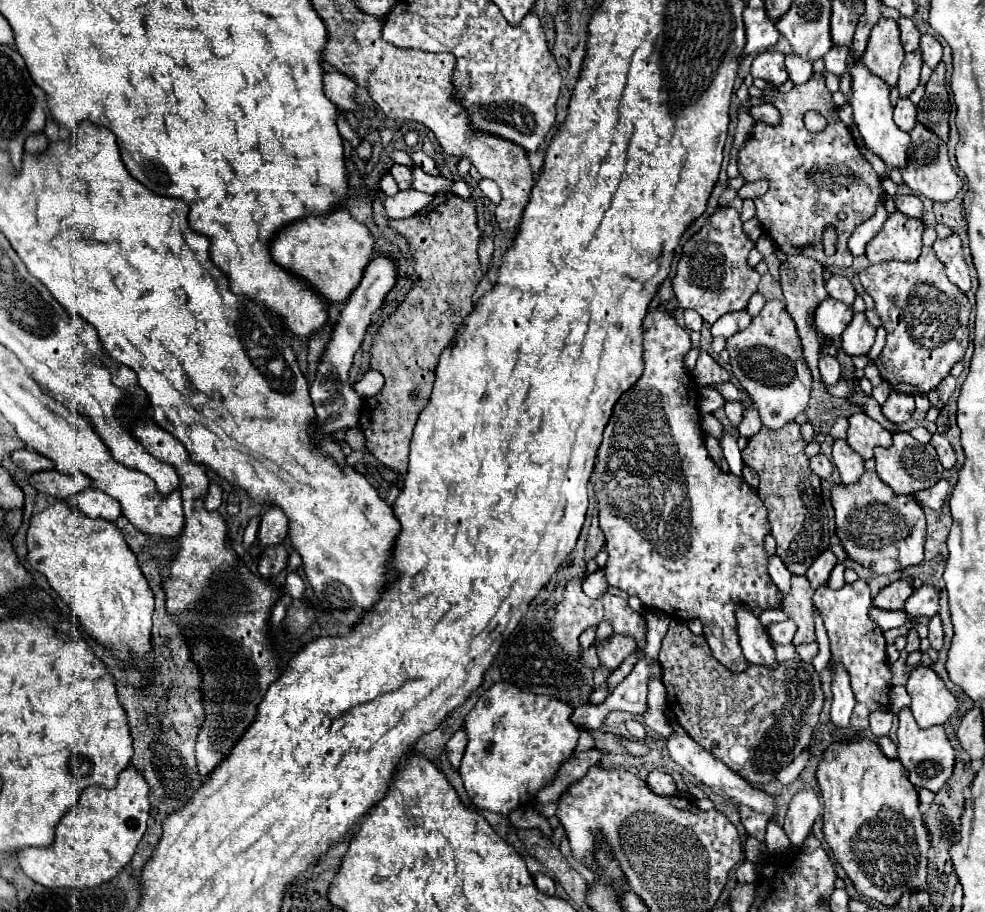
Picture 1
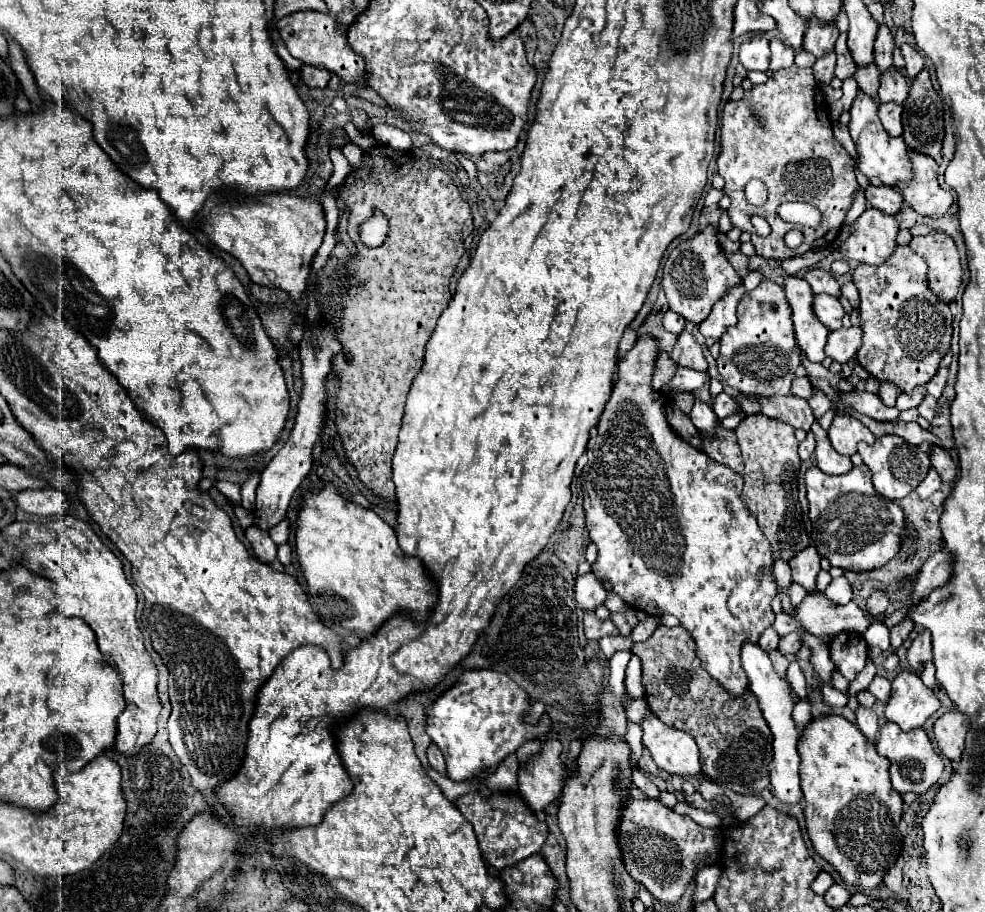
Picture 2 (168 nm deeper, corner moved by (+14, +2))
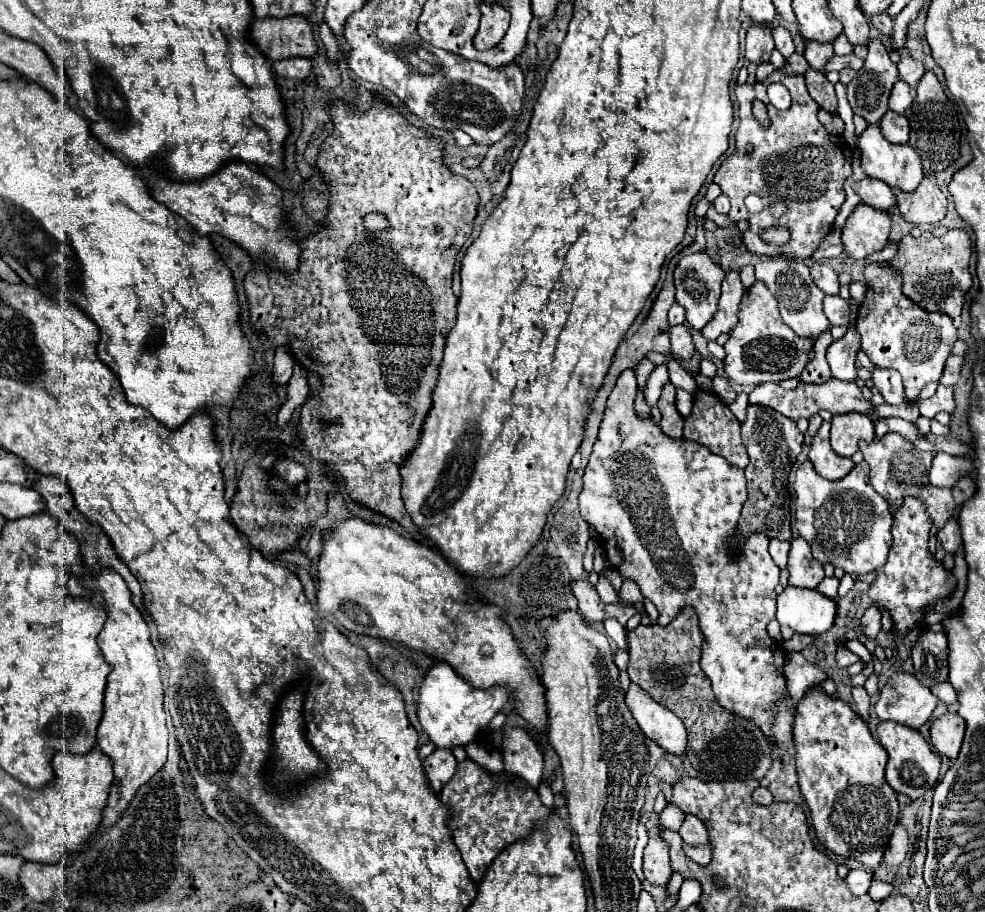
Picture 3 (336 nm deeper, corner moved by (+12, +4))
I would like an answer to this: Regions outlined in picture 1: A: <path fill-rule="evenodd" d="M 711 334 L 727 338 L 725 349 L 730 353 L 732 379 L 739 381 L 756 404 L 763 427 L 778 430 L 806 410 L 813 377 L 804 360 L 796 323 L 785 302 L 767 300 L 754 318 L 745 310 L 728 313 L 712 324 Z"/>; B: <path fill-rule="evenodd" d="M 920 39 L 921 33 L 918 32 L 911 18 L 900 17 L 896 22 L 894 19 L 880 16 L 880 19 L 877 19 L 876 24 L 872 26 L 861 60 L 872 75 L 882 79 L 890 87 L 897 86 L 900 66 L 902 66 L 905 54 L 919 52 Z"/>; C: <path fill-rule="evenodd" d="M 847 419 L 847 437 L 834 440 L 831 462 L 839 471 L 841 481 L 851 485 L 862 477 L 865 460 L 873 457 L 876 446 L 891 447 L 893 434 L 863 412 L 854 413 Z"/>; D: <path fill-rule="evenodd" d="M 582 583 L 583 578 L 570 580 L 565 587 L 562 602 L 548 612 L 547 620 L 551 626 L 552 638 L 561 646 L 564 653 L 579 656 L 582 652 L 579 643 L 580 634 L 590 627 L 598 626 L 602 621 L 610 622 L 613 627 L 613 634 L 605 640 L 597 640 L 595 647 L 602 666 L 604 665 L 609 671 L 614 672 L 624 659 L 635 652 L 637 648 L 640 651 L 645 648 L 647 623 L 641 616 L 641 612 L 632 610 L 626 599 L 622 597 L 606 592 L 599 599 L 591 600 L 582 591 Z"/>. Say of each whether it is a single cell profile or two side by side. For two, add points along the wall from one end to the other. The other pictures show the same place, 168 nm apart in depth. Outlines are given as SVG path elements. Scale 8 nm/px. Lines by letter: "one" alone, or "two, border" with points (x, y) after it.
A: two, border (753, 318), (744, 328), (727, 338)
B: two, border (897, 22), (899, 41), (905, 53)
C: two, border (844, 440), (857, 454), (860, 454), (865, 459)
D: two, border (613, 633), (629, 634), (637, 647)

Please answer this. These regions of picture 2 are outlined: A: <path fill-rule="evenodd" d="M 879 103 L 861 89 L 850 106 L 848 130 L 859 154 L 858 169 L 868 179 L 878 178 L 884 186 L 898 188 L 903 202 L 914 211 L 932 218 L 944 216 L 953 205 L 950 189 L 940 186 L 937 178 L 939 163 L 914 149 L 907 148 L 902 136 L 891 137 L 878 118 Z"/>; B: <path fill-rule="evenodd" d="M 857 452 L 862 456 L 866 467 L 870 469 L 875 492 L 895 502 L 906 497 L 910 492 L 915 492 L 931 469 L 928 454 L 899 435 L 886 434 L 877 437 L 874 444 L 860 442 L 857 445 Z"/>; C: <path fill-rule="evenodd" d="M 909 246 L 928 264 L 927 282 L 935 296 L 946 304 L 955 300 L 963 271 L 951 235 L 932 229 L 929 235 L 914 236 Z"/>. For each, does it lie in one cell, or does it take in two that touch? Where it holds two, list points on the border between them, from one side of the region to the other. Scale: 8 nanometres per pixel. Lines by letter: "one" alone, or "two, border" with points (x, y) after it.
A: two, border (907, 148), (906, 155), (912, 175), (906, 180), (900, 180), (895, 186)
B: one
C: one

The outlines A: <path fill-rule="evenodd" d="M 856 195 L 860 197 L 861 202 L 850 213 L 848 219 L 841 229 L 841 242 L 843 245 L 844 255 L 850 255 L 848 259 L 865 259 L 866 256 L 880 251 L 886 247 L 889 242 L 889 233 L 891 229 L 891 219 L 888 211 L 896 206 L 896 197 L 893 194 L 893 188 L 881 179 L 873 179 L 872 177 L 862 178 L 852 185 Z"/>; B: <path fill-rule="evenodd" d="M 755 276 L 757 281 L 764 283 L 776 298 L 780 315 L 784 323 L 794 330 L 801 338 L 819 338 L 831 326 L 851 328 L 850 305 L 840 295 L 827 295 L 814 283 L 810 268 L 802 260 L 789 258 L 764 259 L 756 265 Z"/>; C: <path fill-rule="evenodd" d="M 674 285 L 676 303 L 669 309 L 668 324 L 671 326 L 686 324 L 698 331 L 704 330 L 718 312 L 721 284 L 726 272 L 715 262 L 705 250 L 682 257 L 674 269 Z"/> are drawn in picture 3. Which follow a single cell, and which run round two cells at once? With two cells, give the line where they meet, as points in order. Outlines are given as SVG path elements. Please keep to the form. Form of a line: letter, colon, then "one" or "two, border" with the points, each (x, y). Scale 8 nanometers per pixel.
A: two, border (861, 202), (874, 207), (887, 212)
B: two, border (827, 296), (822, 301), (822, 310), (831, 325)
C: two, border (676, 303), (685, 310), (686, 323)

